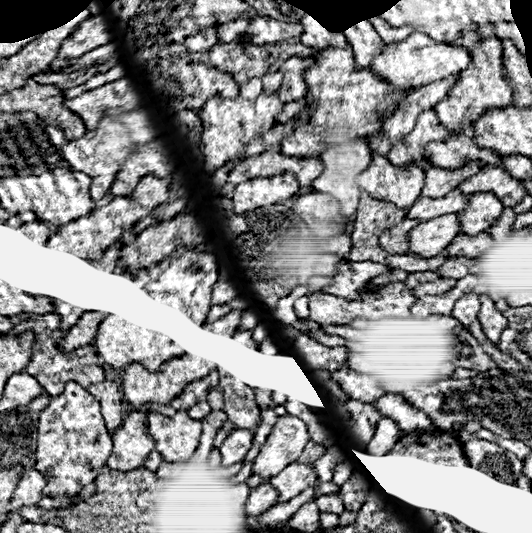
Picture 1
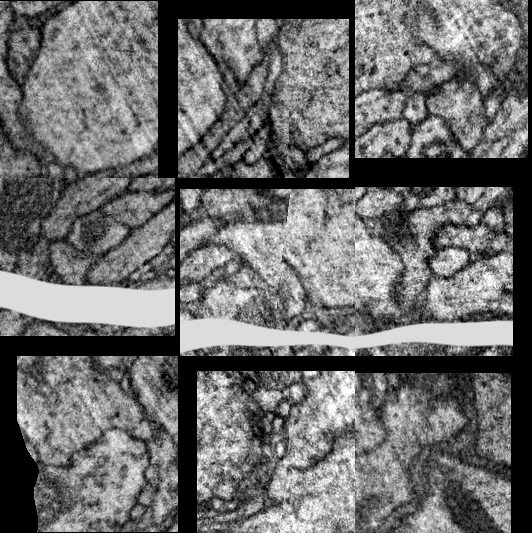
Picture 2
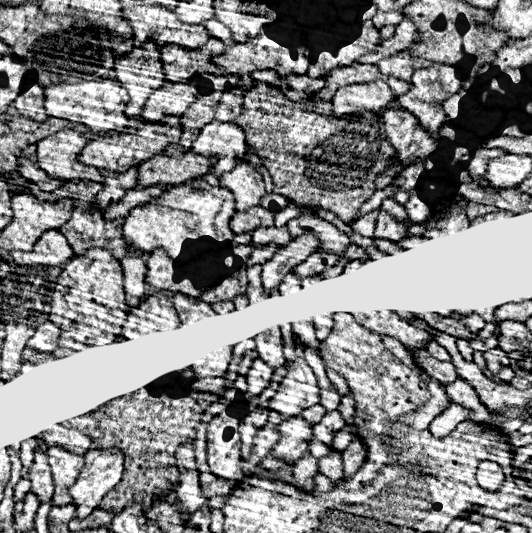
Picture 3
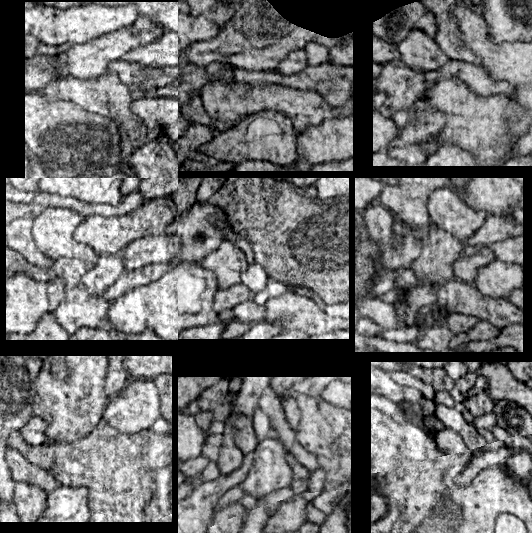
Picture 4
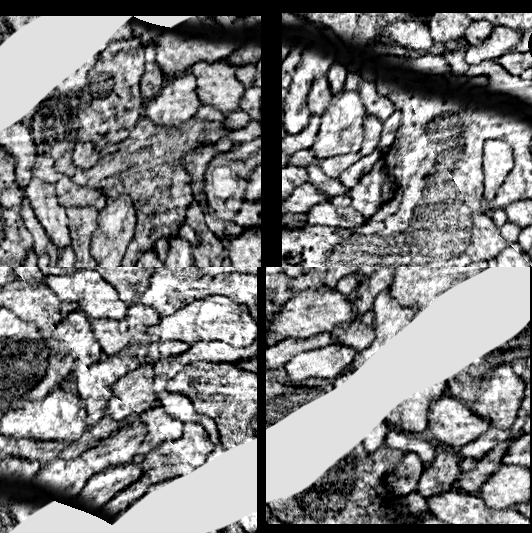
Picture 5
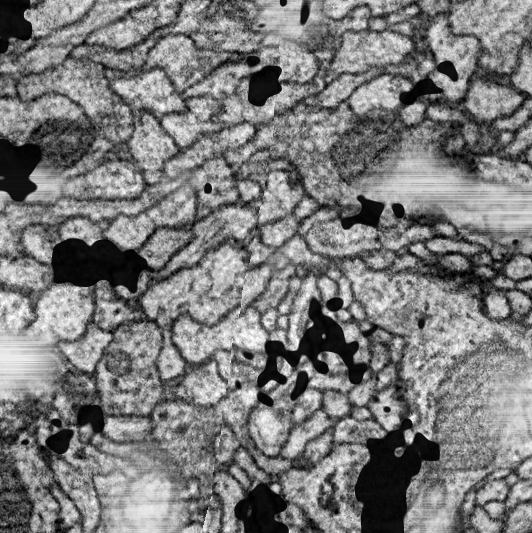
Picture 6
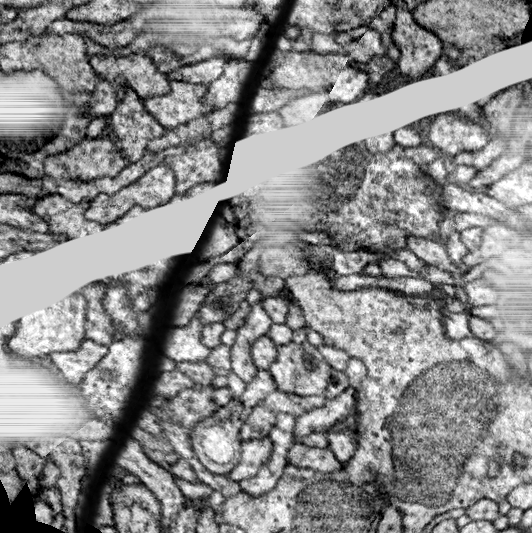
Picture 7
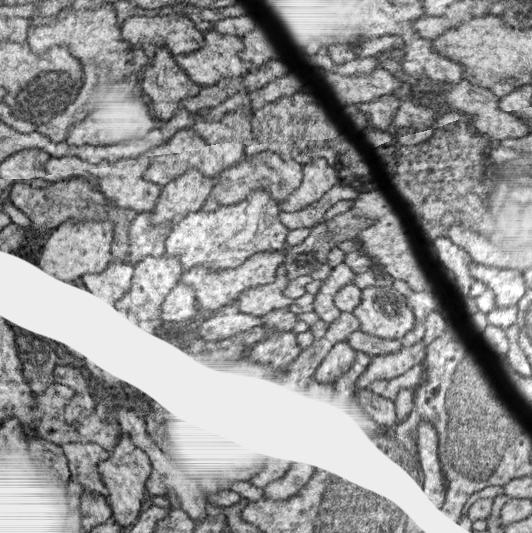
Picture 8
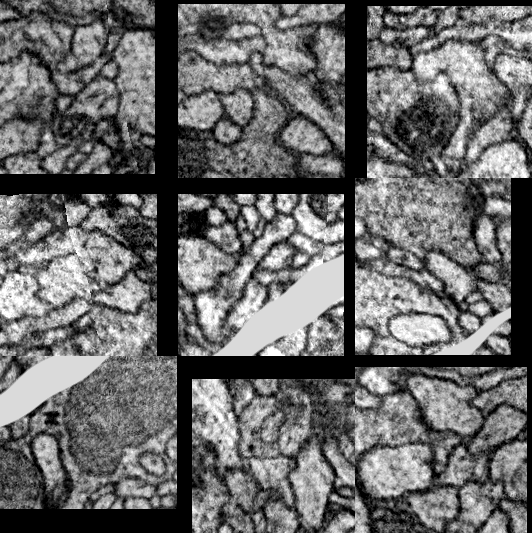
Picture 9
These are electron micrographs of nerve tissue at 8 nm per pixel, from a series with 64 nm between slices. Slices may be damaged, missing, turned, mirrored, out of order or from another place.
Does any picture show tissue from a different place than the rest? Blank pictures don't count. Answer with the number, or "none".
2

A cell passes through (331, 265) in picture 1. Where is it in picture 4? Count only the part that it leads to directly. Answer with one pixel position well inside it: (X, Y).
(406, 279)

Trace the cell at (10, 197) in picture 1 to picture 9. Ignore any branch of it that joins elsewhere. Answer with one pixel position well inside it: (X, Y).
(501, 166)

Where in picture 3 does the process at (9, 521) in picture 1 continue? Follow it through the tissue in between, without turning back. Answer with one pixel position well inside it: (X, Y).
(28, 446)

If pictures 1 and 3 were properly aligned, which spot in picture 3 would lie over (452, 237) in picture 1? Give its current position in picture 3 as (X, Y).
(520, 176)

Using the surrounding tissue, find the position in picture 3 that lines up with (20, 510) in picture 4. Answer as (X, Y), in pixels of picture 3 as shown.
(55, 469)

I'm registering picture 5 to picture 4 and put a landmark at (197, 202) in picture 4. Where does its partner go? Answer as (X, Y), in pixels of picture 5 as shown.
(153, 391)

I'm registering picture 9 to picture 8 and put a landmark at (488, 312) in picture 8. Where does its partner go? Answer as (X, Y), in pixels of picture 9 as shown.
(482, 316)

